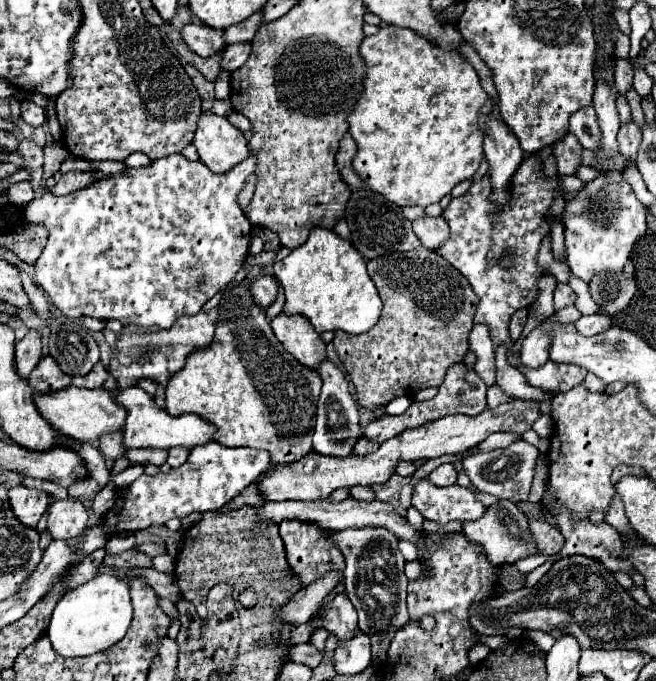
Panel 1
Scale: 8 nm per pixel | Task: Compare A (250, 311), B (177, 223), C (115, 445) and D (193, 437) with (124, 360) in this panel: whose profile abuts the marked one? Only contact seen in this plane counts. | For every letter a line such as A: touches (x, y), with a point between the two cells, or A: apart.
A: touches (195, 347)
B: touches (162, 327)
C: apart
D: touches (127, 387)

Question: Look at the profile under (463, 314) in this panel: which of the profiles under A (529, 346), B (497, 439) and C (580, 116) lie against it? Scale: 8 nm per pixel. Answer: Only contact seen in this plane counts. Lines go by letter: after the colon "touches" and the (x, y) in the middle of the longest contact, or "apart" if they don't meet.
A: apart
B: apart
C: apart

